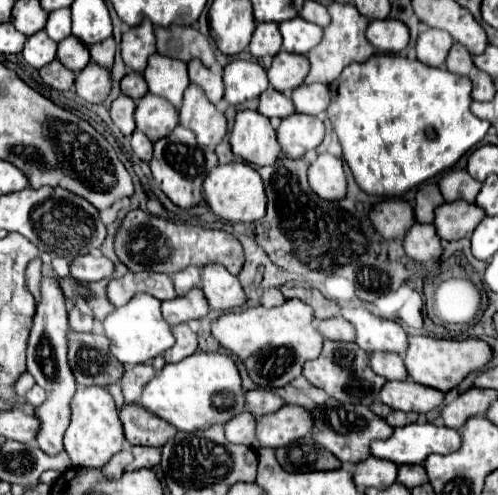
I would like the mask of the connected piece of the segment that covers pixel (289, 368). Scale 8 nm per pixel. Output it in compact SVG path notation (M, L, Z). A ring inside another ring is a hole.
M287 299L283 305L273 309L253 307L223 313L217 321L211 323L211 333L221 347L243 361L255 385L279 389L301 375L305 361L319 357L323 337L315 329L313 321L315 317L309 305L299 299Z

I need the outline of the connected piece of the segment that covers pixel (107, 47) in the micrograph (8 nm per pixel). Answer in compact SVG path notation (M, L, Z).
M109 37L109 39L101 41L101 43L91 45L89 53L91 53L91 61L93 63L99 63L101 67L111 69L113 57L115 57L115 41L113 41L113 37Z

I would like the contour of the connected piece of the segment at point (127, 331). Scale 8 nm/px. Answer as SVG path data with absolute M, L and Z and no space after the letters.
M135 293L127 305L113 309L103 319L103 329L111 341L111 355L117 357L123 365L147 363L149 359L169 349L175 341L171 335L171 327L161 317L161 301L147 293Z

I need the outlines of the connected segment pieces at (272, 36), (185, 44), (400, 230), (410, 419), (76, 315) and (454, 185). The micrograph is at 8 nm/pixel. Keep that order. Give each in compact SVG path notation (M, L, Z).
M259 23L253 39L249 43L249 51L253 57L265 57L265 55L277 55L281 49L281 33L277 25L271 23Z
M179 25L155 27L155 35L157 35L157 51L163 53L165 57L175 57L185 63L197 57L207 67L213 67L217 63L209 39L193 27Z
M383 199L371 207L371 223L387 239L401 239L415 223L413 209L403 199Z
M391 411L387 415L387 423L391 427L403 427L409 423L415 423L419 419L419 413L405 413L405 411Z
M77 307L69 309L69 325L73 331L91 331L93 329L93 317L81 313Z
M449 169L439 181L439 189L441 189L445 201L463 199L463 201L475 203L481 183L475 181L466 169Z

